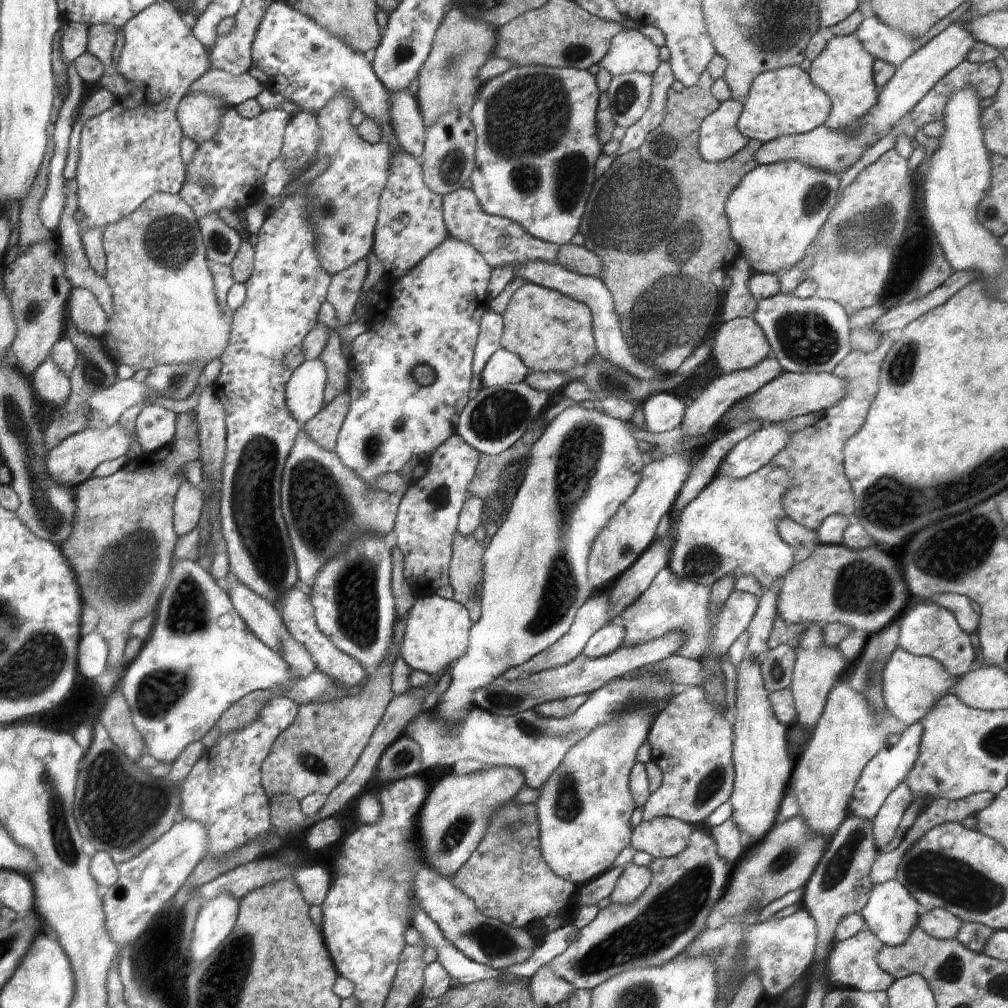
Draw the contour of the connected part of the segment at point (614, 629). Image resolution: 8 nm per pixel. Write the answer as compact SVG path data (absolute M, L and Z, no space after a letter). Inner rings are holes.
M619 621L608 623L590 636L590 640L586 642L581 653L586 658L600 658L610 655L611 652L618 650L625 644L626 638L627 629Z

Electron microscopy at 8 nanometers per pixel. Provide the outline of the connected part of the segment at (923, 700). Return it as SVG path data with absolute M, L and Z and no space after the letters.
M898 647L892 652L882 672L882 696L893 718L909 727L922 720L928 712L932 712L932 708L936 708L936 704L944 696L950 695L955 690L956 683L957 678L935 658L913 655Z

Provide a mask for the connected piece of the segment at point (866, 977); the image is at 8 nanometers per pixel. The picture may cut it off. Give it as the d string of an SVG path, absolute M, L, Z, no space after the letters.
M867 928L860 931L858 935L851 936L850 939L835 941L824 966L829 990L832 987L858 988L864 991L886 991L890 988L890 984L896 977L889 972L884 972L877 960L877 955L883 950L883 946L883 942Z

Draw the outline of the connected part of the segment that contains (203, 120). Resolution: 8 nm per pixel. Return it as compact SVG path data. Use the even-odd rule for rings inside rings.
M205 92L187 94L179 108L180 124L185 134L198 145L216 140L223 127L224 116L232 107L220 96Z

